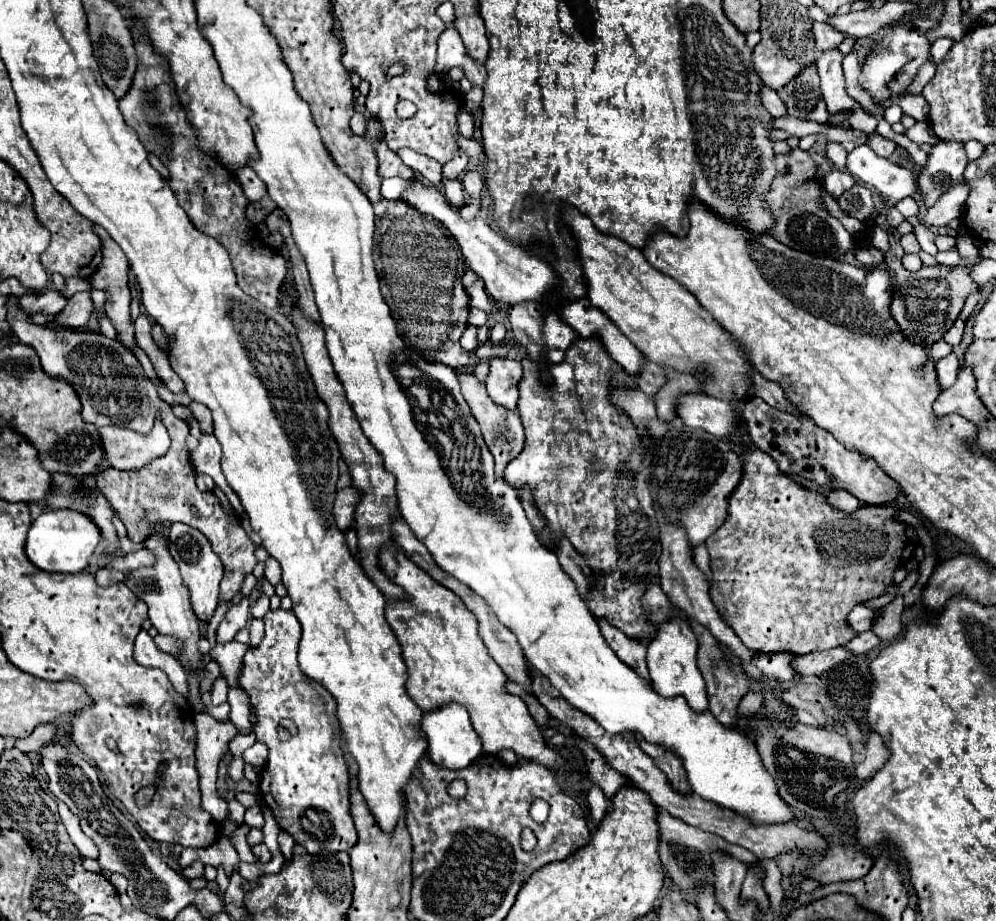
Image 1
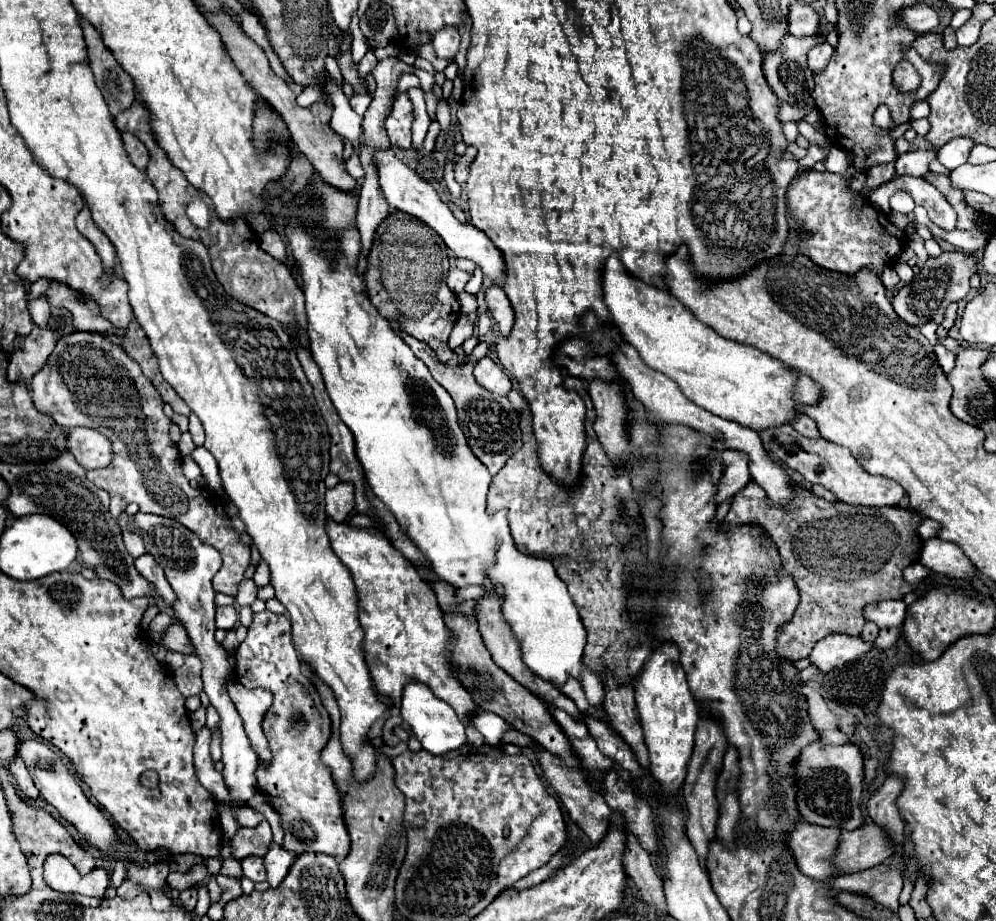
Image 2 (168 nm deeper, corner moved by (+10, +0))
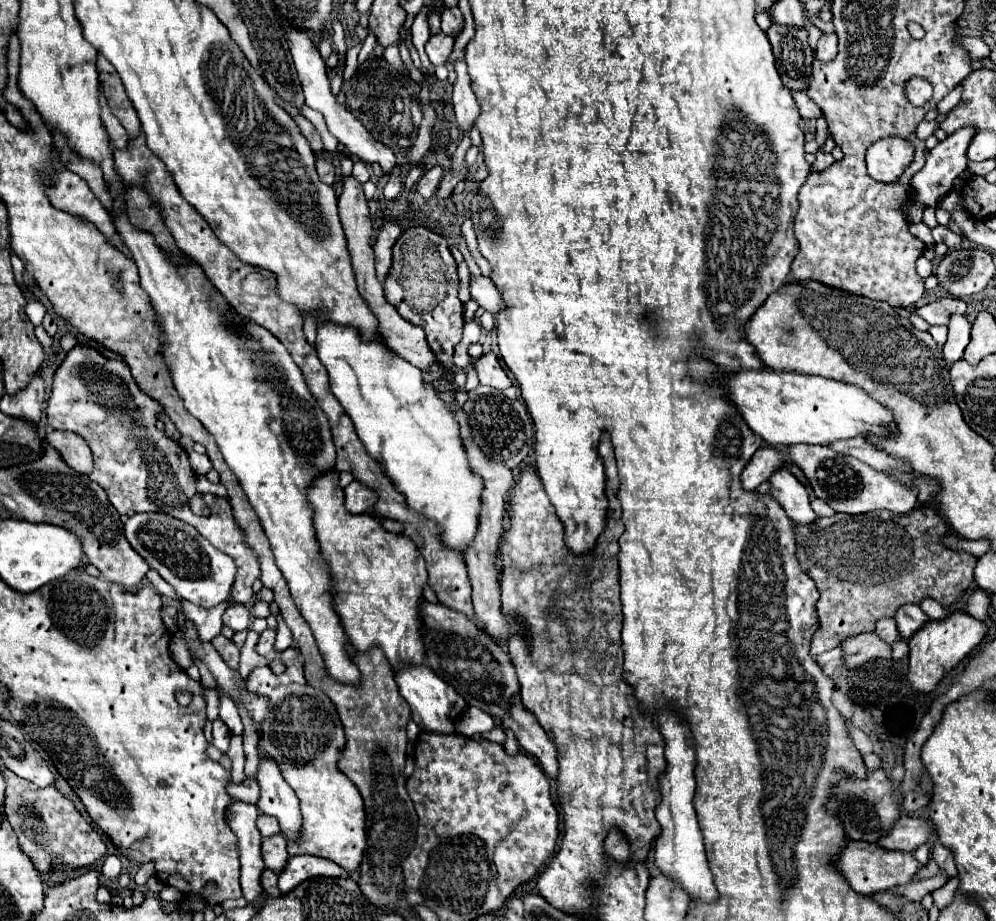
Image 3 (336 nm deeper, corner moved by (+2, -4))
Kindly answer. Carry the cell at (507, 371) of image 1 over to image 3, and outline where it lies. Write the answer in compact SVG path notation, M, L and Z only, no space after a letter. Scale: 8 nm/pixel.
M485 353L481 355L477 361L475 361L475 369L477 369L477 375L479 375L479 381L481 385L489 385L493 389L507 389L511 387L511 379L507 377L507 373L503 371L499 359L495 353Z

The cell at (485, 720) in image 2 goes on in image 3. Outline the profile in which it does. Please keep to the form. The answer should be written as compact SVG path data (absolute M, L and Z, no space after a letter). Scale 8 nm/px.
M475 707L465 709L457 721L457 733L465 737L473 737L475 733L487 733L491 729L495 729L495 721L485 711Z

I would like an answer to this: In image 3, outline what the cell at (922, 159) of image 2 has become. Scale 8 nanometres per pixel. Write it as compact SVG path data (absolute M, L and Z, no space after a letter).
M961 129L941 141L929 151L925 167L911 177L911 187L919 191L921 205L933 207L941 195L947 195L953 187L953 181L967 169L967 147L975 131Z

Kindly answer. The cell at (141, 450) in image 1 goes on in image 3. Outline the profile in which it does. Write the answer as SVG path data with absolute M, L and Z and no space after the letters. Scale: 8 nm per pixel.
M49 431L45 439L77 473L89 475L93 471L93 453L81 435L75 435L73 431Z

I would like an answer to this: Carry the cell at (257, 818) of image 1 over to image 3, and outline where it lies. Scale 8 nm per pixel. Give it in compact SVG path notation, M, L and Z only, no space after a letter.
M259 815L257 817L257 827L259 827L259 831L261 831L263 837L269 837L269 835L277 835L279 833L279 823L271 815Z

